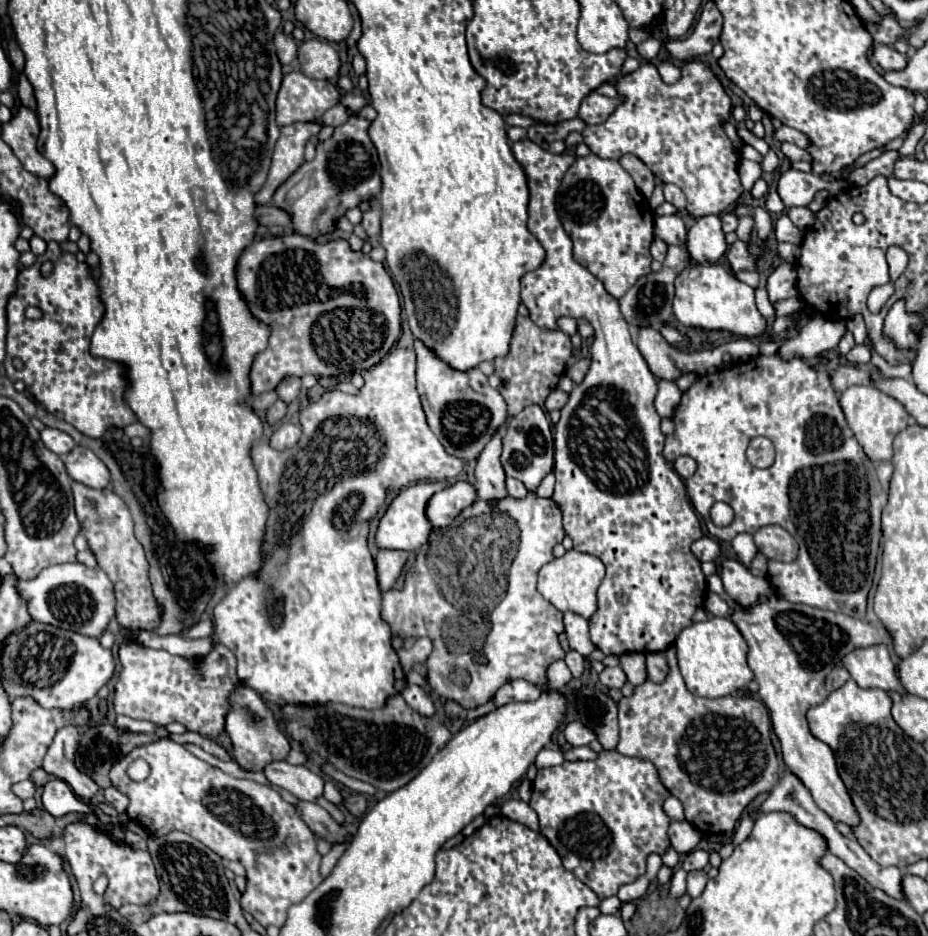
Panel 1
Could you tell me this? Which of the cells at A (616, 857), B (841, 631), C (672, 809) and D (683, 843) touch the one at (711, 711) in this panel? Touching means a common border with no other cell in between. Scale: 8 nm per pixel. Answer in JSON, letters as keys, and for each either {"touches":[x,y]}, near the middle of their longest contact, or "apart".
{"A":{"touches":[649,761]},"B":{"touches":[767,710]},"C":{"touches":[681,804]},"D":{"touches":[694,826]}}

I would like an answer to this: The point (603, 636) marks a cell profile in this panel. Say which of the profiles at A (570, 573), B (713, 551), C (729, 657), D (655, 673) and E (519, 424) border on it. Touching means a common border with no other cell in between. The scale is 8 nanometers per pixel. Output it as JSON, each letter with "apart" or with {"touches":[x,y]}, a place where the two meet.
{"A":{"touches":[601,580]},"B":{"touches":[693,552]},"C":{"touches":[681,631]},"D":{"touches":[654,651]},"E":{"touches":[554,448]}}

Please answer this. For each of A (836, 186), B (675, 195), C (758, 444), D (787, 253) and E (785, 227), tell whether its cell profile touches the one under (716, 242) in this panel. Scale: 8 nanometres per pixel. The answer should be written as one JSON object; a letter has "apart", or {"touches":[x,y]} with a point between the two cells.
{"A":"apart","B":"apart","C":"apart","D":"apart","E":"apart"}

